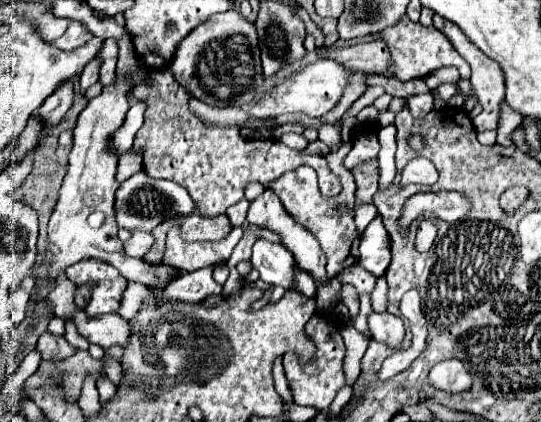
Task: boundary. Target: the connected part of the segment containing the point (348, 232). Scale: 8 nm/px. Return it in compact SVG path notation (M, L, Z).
M368 87L368 91L352 105L352 109L344 115L342 119L342 125L340 125L340 135L342 135L342 149L338 149L338 153L330 153L328 155L328 165L330 169L340 177L344 189L338 197L322 197L320 191L318 191L318 183L316 183L316 173L314 169L310 167L298 167L294 171L288 171L284 173L282 177L274 179L268 189L272 189L282 205L286 205L286 211L290 211L290 215L300 223L304 225L306 229L310 229L310 233L314 233L314 237L320 241L320 247L324 251L326 259L328 259L328 265L326 265L326 271L328 271L328 277L336 277L346 265L352 265L358 261L358 245L360 245L360 233L356 231L356 225L354 225L354 193L356 193L356 183L354 183L354 177L352 173L344 167L344 157L350 153L352 145L354 145L354 139L356 139L356 131L360 129L360 121L356 119L358 111L368 107L376 97L380 97L384 93L382 87Z

